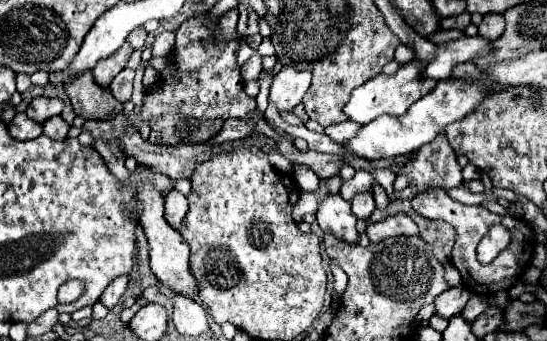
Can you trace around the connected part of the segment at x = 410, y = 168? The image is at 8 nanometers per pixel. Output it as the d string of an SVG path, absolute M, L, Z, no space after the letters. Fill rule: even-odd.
M438 135L432 143L420 147L414 153L414 159L408 161L408 163L404 163L402 169L400 169L400 165L396 165L396 167L392 167L392 171L408 175L412 179L410 187L416 187L418 191L424 191L426 187L458 187L462 183L462 169L458 167L456 153L448 145L448 141L446 141L444 135Z

